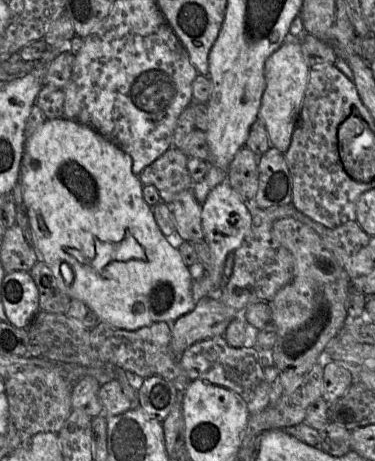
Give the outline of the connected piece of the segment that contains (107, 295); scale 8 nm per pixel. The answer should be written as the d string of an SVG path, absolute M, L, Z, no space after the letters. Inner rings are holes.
M65 117L46 120L25 141L24 154L21 161L21 184L24 201L27 208L28 220L33 232L38 260L50 266L59 285L71 299L78 299L87 304L97 315L99 321L128 331L135 331L150 326L156 322L173 324L179 317L187 314L195 307L191 286L193 279L188 267L184 264L177 249L182 240L176 231L169 237L164 237L153 218L152 208L143 199L142 183L132 172L131 157L121 150L115 143L102 136L92 127L80 124Z

